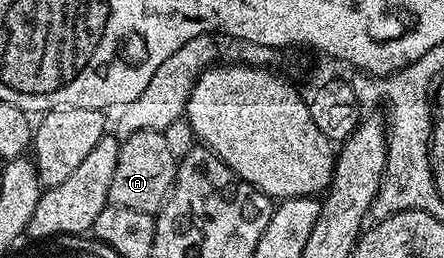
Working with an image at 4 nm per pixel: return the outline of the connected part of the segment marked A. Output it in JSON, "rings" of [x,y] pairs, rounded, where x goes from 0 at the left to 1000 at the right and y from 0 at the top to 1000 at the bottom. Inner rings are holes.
{"rings":[[[315,500],[288,519],[273,547],[268,632],[259,632],[259,678],[245,729],[245,791],[295,802],[295,818],[351,829],[390,736],[399,674],[401,597],[390,597],[369,512],[351,500]]]}

